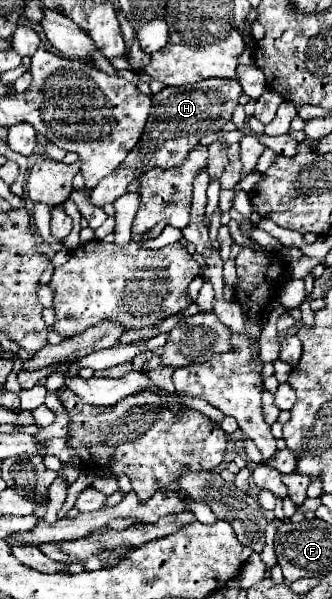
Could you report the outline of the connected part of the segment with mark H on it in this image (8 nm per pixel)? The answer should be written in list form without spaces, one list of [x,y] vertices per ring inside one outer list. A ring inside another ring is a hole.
[[[203,79],[201,83],[193,83],[189,87],[165,87],[163,91],[153,95],[153,107],[145,125],[145,131],[139,139],[139,143],[129,151],[125,161],[113,171],[113,175],[107,175],[97,183],[97,187],[91,191],[91,199],[97,207],[103,207],[105,203],[113,203],[117,197],[121,197],[127,189],[127,185],[141,177],[145,171],[153,167],[161,169],[175,169],[179,167],[189,151],[199,143],[201,137],[207,133],[217,133],[223,129],[227,121],[231,121],[233,109],[237,105],[237,99],[241,97],[243,89],[237,79]]]

